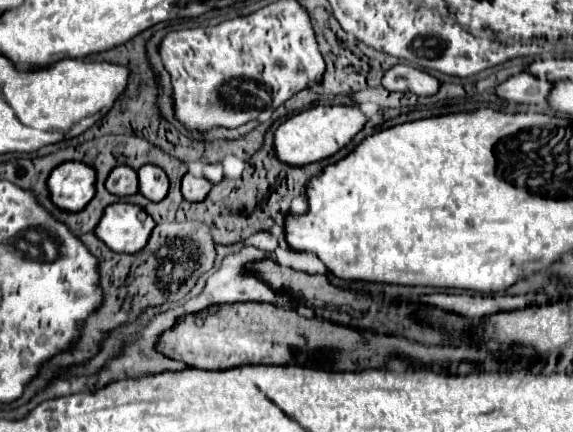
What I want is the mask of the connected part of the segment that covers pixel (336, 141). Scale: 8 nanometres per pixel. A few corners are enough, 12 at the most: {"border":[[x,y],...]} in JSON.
{"border":[[318,105],[274,133],[290,167],[332,157],[364,127],[358,107]]}

